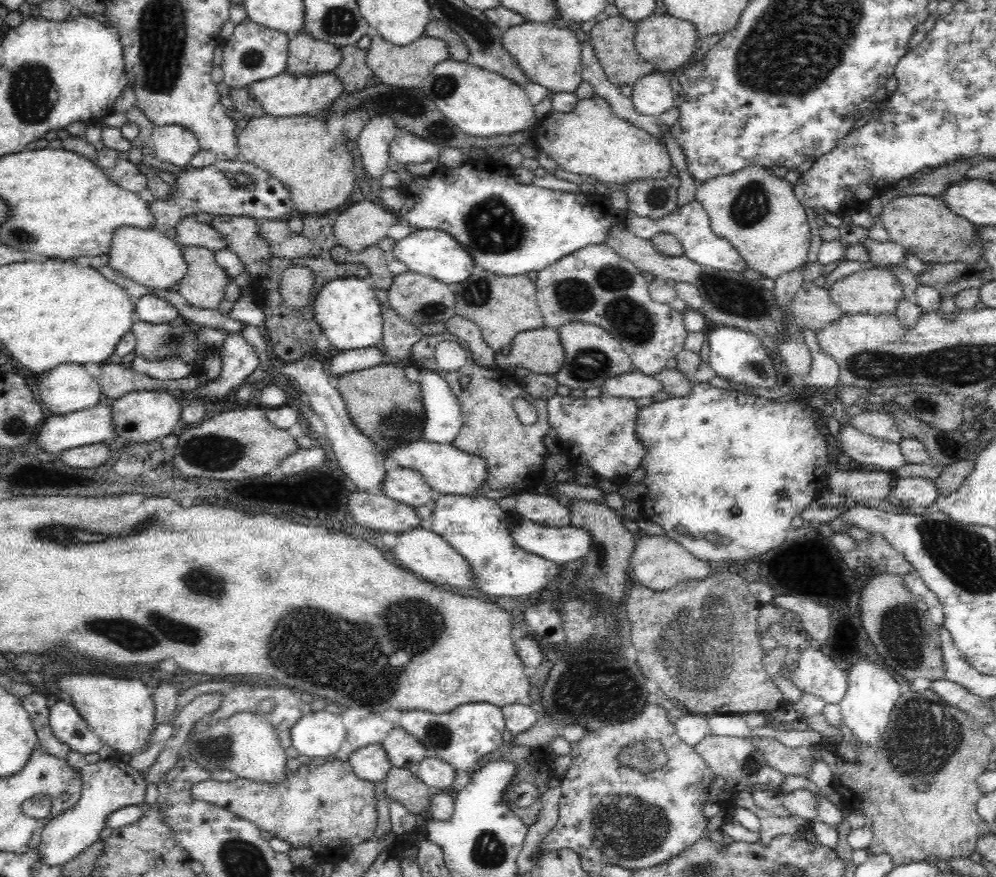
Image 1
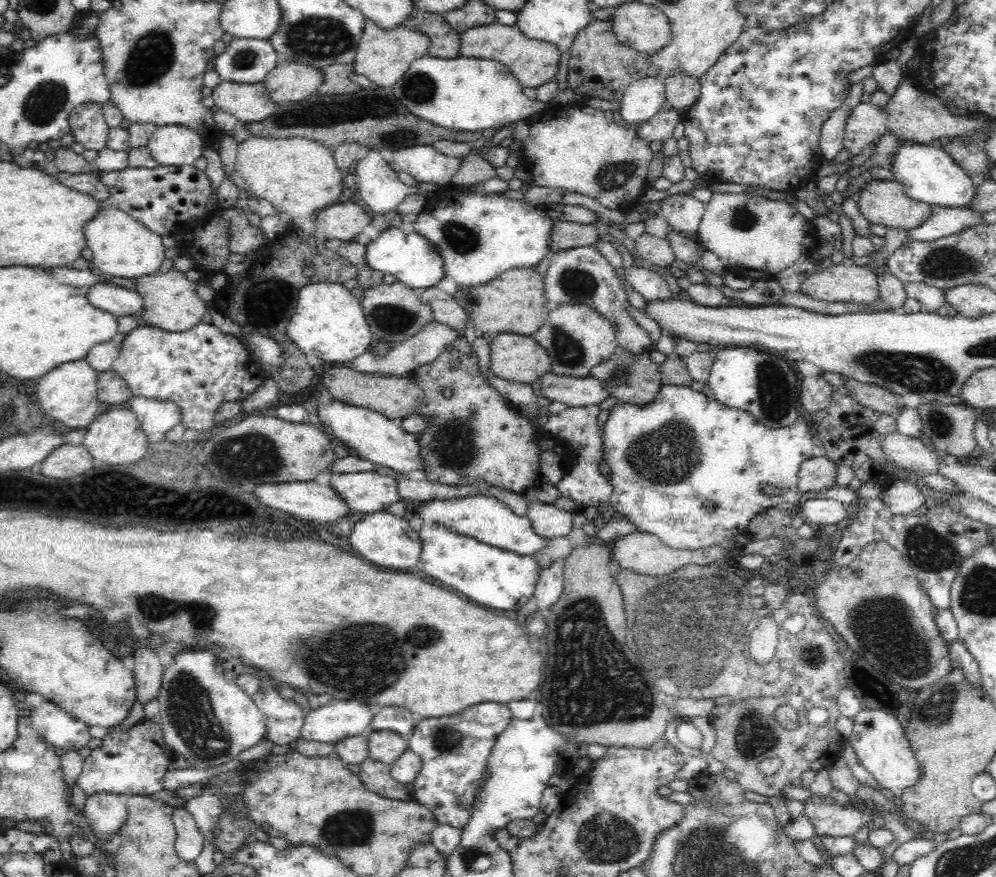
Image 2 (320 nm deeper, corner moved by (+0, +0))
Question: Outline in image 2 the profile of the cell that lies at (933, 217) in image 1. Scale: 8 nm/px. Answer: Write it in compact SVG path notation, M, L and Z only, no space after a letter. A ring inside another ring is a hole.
M874 179L864 182L858 191L858 208L860 213L871 224L881 224L889 228L902 228L908 232L917 228L930 216L931 205L910 198L902 189L899 182L888 179Z

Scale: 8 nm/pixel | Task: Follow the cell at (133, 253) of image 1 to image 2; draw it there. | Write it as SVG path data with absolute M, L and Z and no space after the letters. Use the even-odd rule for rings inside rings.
M114 206L100 208L95 217L84 224L83 236L86 248L92 251L94 265L110 276L140 278L154 275L164 261L165 248L161 236Z

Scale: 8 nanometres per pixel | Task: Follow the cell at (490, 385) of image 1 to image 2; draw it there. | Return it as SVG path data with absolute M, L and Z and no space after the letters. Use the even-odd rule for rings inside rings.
M446 350L431 364L418 368L413 377L414 382L424 393L424 398L415 412L422 415L428 423L428 426L417 434L419 445L422 447L423 463L426 467L423 472L430 483L469 485L482 481L518 493L522 493L527 488L536 488L541 484L539 441L534 437L534 425L522 415L514 412L506 399L480 377L476 355L468 357L466 354L455 354ZM454 359L457 360L456 369L452 368ZM446 386L453 389L450 398L442 395L442 388Z

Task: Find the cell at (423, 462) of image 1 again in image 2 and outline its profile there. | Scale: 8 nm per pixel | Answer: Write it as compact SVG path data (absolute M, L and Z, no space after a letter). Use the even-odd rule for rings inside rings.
M335 398L328 403L317 401L316 413L320 424L330 429L338 443L358 452L358 457L368 459L382 467L391 468L401 477L412 470L426 468L422 459L422 447L419 445L418 434L408 434L400 426L400 419L389 419L376 411L346 404Z

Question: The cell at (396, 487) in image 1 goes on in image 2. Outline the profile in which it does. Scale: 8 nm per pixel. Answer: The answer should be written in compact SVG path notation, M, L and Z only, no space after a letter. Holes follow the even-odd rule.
M378 471L333 474L329 485L344 499L349 512L366 515L375 511L385 511L398 501L396 479Z

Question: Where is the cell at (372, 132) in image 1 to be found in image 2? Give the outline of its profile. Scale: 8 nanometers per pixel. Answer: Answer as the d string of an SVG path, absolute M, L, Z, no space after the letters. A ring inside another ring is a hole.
M366 150L356 162L356 184L360 196L366 204L366 211L370 215L383 215L400 205L400 202L416 191L417 185L407 186L398 179L397 170L386 163L387 154L379 150Z

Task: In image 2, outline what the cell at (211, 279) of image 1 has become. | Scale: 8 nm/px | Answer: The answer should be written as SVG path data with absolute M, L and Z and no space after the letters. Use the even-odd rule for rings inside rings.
M168 272L138 278L136 293L142 298L142 306L136 318L141 326L160 327L168 332L190 330L206 315L208 304L195 293L195 284L184 273Z

